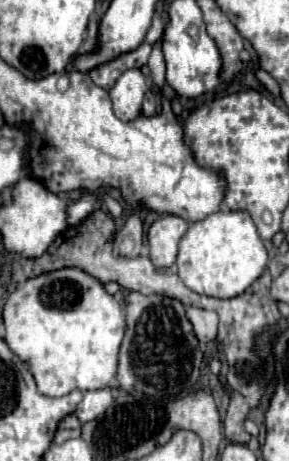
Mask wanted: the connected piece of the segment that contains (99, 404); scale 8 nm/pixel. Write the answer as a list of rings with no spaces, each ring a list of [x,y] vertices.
[[[109,386],[99,390],[89,390],[83,394],[83,400],[77,406],[75,414],[79,416],[81,422],[89,422],[89,420],[95,420],[99,414],[103,414],[111,404],[113,404],[113,396]]]

